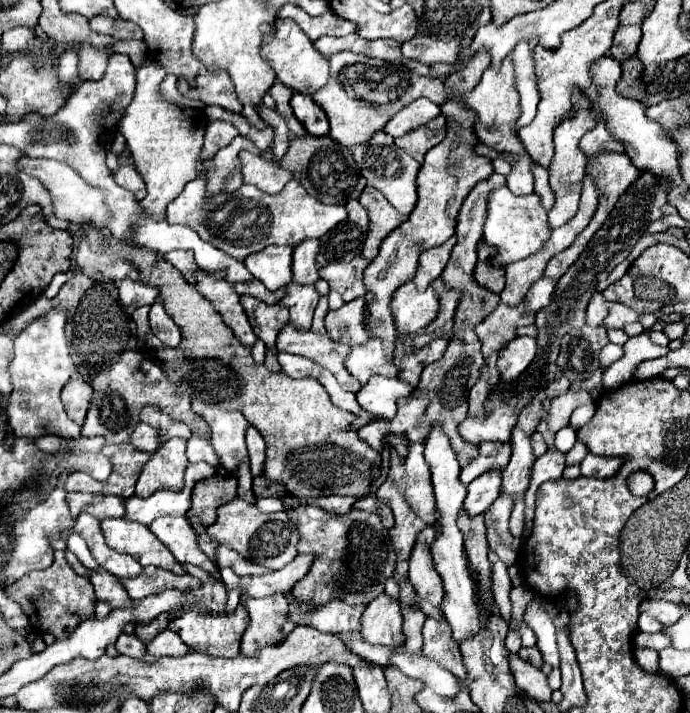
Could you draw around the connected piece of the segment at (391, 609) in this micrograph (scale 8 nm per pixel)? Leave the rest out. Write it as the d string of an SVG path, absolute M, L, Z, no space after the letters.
M386 593L378 595L362 613L360 635L374 645L400 647L404 643L402 613L396 599Z

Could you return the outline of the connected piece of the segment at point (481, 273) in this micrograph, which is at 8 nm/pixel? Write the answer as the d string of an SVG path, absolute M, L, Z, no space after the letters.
M478 243L478 263L474 269L474 277L476 281L490 289L492 293L502 293L504 289L504 269L502 267L494 267L490 263L490 259L494 257L494 247L486 247L486 243Z

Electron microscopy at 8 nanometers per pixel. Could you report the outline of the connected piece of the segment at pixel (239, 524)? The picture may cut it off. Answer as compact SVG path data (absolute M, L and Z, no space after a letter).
M236 497L230 503L218 507L216 513L218 513L216 523L206 529L206 533L214 539L216 547L226 545L236 553L240 553L242 557L246 557L248 561L254 561L268 569L282 569L298 555L296 543L300 535L296 531L296 525L288 519L286 511L262 513L256 505L250 505L244 499Z

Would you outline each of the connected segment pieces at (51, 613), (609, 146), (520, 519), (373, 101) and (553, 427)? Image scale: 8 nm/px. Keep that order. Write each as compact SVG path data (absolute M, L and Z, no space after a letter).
M56 551L56 559L48 569L30 571L20 581L6 585L4 591L12 601L16 601L22 607L32 627L38 627L40 631L50 631L56 639L70 637L70 631L74 631L74 627L82 623L82 619L94 617L94 587L86 577L80 577L72 571L64 557L64 551Z
M602 119L598 121L598 125L588 131L582 141L580 141L580 147L582 151L590 157L590 155L596 155L596 153L602 153L602 151L616 151L616 153L622 153L624 147L622 143L618 143L616 139L610 137L610 133L606 131L606 125L602 123Z
M518 499L514 503L512 517L510 517L510 533L514 537L522 537L522 531L524 531L524 499Z
M348 51L336 53L328 61L330 79L312 97L328 117L330 137L348 149L372 139L372 135L382 131L382 127L390 121L390 117L396 115L396 111L418 97L426 97L436 105L442 105L448 99L448 89L442 79L416 75L404 65L390 65L386 61L354 55Z
M572 389L568 393L552 399L550 409L548 409L548 429L550 429L550 433L556 433L562 427L566 427L572 411L580 405L586 405L586 403L594 403L594 399L590 399L588 391L572 391Z

